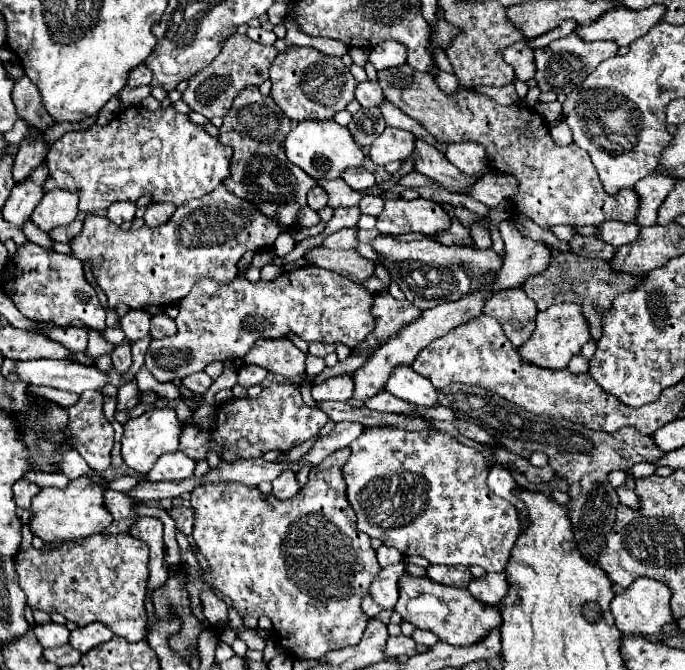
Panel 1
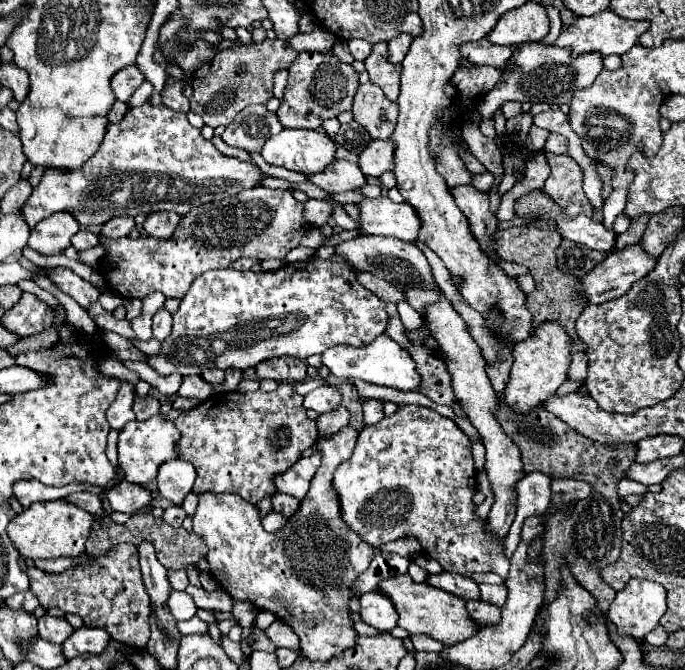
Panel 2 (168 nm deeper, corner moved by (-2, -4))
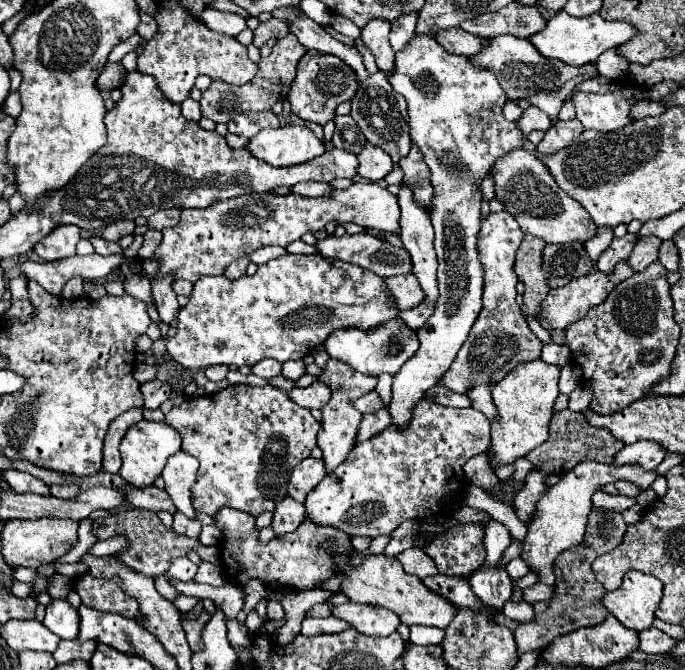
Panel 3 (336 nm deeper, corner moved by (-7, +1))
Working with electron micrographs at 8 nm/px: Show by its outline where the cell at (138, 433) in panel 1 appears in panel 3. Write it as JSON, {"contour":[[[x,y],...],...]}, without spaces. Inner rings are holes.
{"contour":[[[138,421],[136,425],[132,425],[128,429],[128,433],[124,435],[122,443],[120,443],[120,455],[122,455],[122,467],[120,467],[120,477],[138,487],[138,489],[144,489],[144,487],[150,487],[154,485],[156,477],[162,473],[164,465],[166,465],[166,459],[174,453],[180,451],[180,435],[176,429],[168,427],[168,423],[154,423],[154,421]]]}

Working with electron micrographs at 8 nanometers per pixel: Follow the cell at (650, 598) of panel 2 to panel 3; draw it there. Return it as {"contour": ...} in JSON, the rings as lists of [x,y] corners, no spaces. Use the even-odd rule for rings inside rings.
{"contour":[[[628,571],[616,591],[604,593],[602,603],[624,627],[644,631],[652,625],[654,611],[662,599],[662,583],[654,575]]]}

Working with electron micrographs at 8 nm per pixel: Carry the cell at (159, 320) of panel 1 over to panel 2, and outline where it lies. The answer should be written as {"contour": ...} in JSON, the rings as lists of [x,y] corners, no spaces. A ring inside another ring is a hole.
{"contour":[[[165,308],[157,310],[155,316],[153,316],[153,326],[151,328],[153,328],[153,338],[163,342],[171,332],[171,314]]]}

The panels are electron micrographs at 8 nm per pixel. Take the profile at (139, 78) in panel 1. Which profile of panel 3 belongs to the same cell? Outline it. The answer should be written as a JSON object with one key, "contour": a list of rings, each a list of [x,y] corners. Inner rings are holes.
{"contour":[[[108,63],[102,71],[102,75],[98,75],[98,89],[100,91],[112,91],[120,85],[124,67],[120,63]]]}

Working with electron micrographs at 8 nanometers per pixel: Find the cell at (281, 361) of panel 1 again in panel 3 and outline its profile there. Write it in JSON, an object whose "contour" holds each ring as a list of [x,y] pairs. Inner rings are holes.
{"contour":[[[264,359],[264,361],[260,361],[260,363],[256,363],[256,365],[252,367],[252,373],[254,373],[256,377],[270,379],[270,377],[276,377],[276,375],[282,373],[282,365],[276,363],[274,359]]]}

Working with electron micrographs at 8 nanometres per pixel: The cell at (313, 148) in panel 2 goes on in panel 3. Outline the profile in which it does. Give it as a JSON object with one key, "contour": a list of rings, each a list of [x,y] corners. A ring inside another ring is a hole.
{"contour":[[[300,125],[262,129],[248,141],[246,149],[252,153],[252,157],[272,167],[300,165],[326,151],[324,143],[316,139],[314,133]]]}

